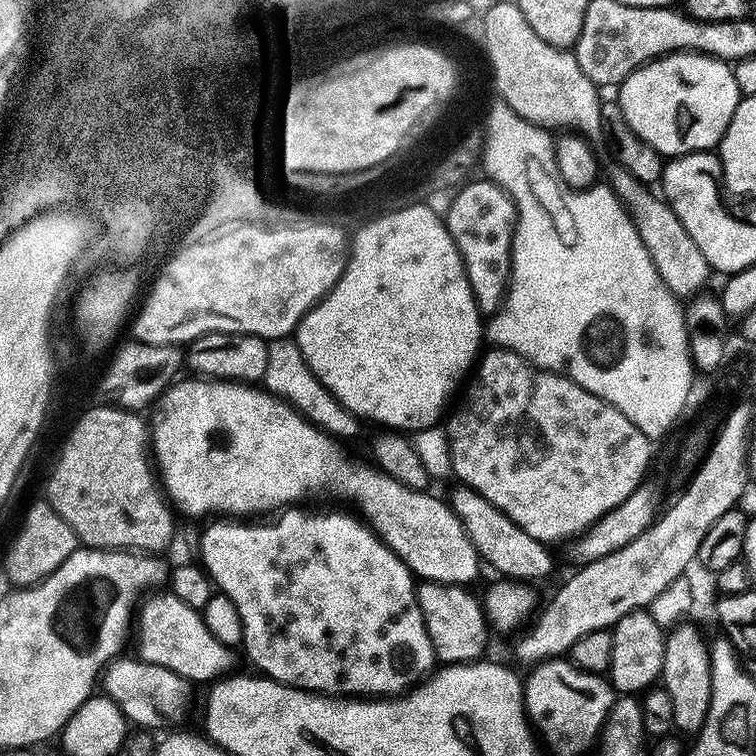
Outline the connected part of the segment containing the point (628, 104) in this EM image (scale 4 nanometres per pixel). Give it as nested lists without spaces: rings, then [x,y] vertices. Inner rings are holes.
[[[676,52],[669,56],[663,56],[659,60],[653,61],[651,64],[645,65],[633,73],[624,84],[619,86],[618,93],[620,93],[618,103],[621,110],[624,111],[626,122],[632,127],[633,132],[637,132],[647,144],[654,146],[654,150],[658,150],[666,158],[689,156],[695,152],[711,152],[719,149],[720,144],[724,141],[724,135],[728,133],[730,122],[734,118],[734,114],[738,110],[742,99],[740,91],[738,90],[738,82],[736,81],[733,65],[731,63],[724,63],[721,60],[716,60],[712,56],[700,55],[697,52]]]

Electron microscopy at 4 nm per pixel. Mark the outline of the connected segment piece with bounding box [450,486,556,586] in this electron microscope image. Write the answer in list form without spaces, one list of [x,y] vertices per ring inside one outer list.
[[[460,486],[457,489],[457,492],[450,497],[454,514],[462,522],[481,561],[487,567],[489,564],[497,572],[497,577],[532,586],[537,583],[535,580],[544,580],[555,570],[556,564],[548,553],[551,551],[542,542],[530,538],[530,534],[526,534],[522,526],[506,518],[506,514],[502,514],[498,506],[486,502],[486,498],[482,498],[472,488]]]

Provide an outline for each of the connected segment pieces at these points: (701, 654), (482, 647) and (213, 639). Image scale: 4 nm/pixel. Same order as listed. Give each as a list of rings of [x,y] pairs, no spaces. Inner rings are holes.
[[[681,623],[669,633],[661,681],[673,700],[675,729],[696,736],[704,728],[712,708],[712,656],[707,639],[704,640],[701,632],[688,623]]]
[[[424,582],[417,587],[418,606],[422,606],[422,618],[434,646],[434,654],[441,665],[474,664],[485,659],[490,625],[481,597],[458,584],[434,584]]]
[[[164,594],[149,595],[138,612],[139,659],[154,666],[165,667],[193,685],[207,685],[227,677],[235,669],[232,667],[236,664],[236,656],[208,629],[205,617],[186,606],[186,602],[182,602],[176,596],[160,595]]]

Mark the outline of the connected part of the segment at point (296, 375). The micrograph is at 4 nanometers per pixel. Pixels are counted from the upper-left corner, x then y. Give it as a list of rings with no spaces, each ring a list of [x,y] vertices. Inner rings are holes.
[[[295,339],[269,341],[268,370],[264,379],[267,391],[299,410],[317,428],[323,429],[328,435],[337,439],[347,440],[354,437],[360,430],[361,421],[346,410],[337,399],[316,378],[310,366],[302,356],[301,348]]]

